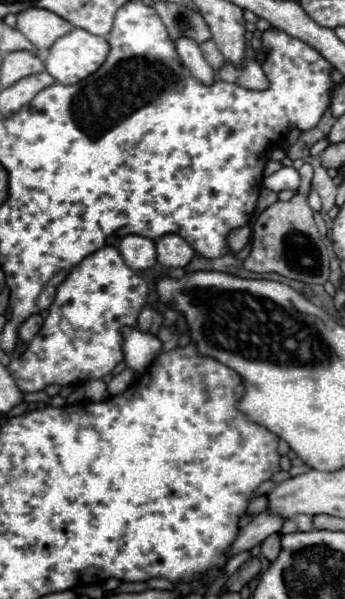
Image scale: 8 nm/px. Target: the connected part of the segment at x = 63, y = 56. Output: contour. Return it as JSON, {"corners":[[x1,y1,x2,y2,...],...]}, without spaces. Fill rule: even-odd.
{"corners":[[72,28,52,44,44,64,56,82,76,84,104,64,108,50,110,48,102,36]]}

